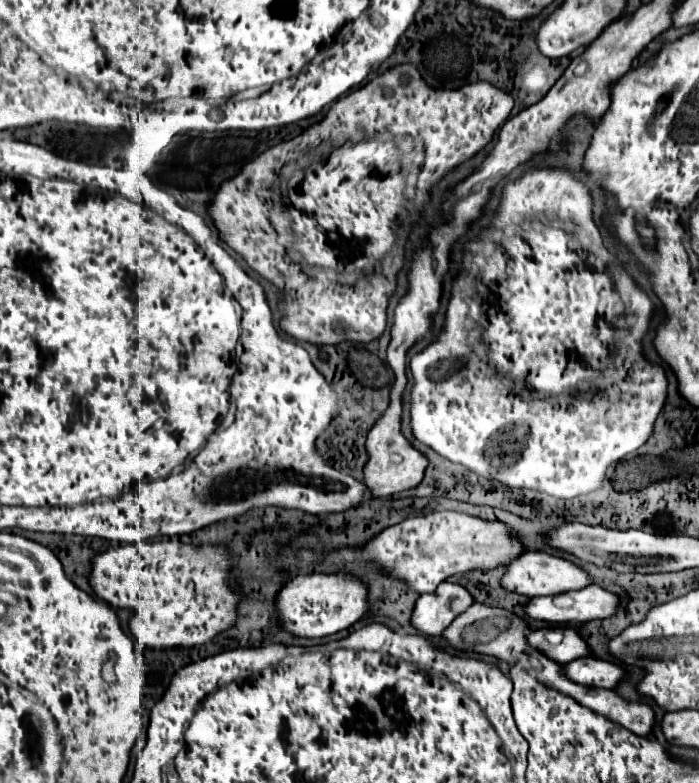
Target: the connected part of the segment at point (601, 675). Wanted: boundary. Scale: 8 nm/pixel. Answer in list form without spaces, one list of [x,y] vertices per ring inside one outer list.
[[[590,656],[576,658],[564,664],[560,672],[580,686],[594,686],[594,688],[614,688],[624,676],[624,672],[618,666]]]

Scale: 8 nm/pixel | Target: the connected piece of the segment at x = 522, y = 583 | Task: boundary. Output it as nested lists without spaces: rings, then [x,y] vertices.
[[[526,552],[526,554],[514,558],[514,562],[506,564],[506,572],[500,578],[500,586],[504,590],[524,594],[528,598],[542,596],[542,594],[558,594],[558,592],[566,592],[566,590],[580,590],[588,584],[590,584],[590,578],[586,578],[586,574],[582,574],[582,570],[578,570],[578,566],[574,566],[572,562],[568,562],[564,558],[550,556],[544,552]]]

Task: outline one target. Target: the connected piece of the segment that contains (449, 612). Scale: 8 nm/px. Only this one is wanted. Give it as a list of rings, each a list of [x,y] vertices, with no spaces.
[[[442,582],[432,594],[422,594],[416,600],[410,624],[422,636],[438,636],[450,624],[450,618],[472,602],[472,596],[460,584]]]

